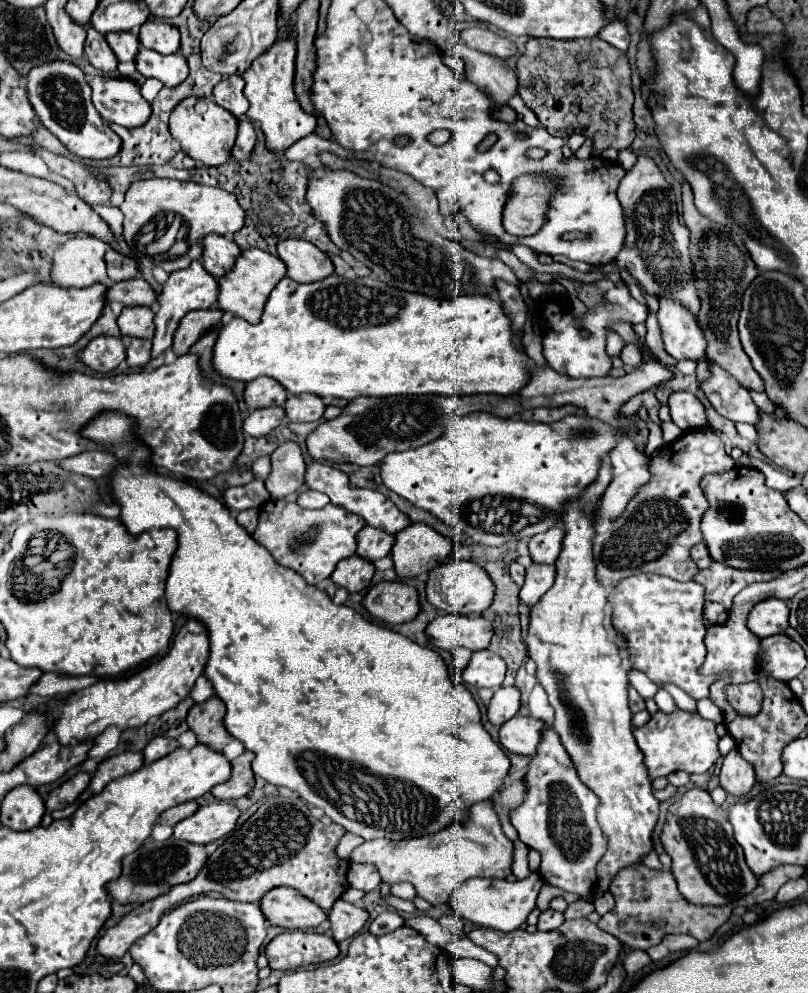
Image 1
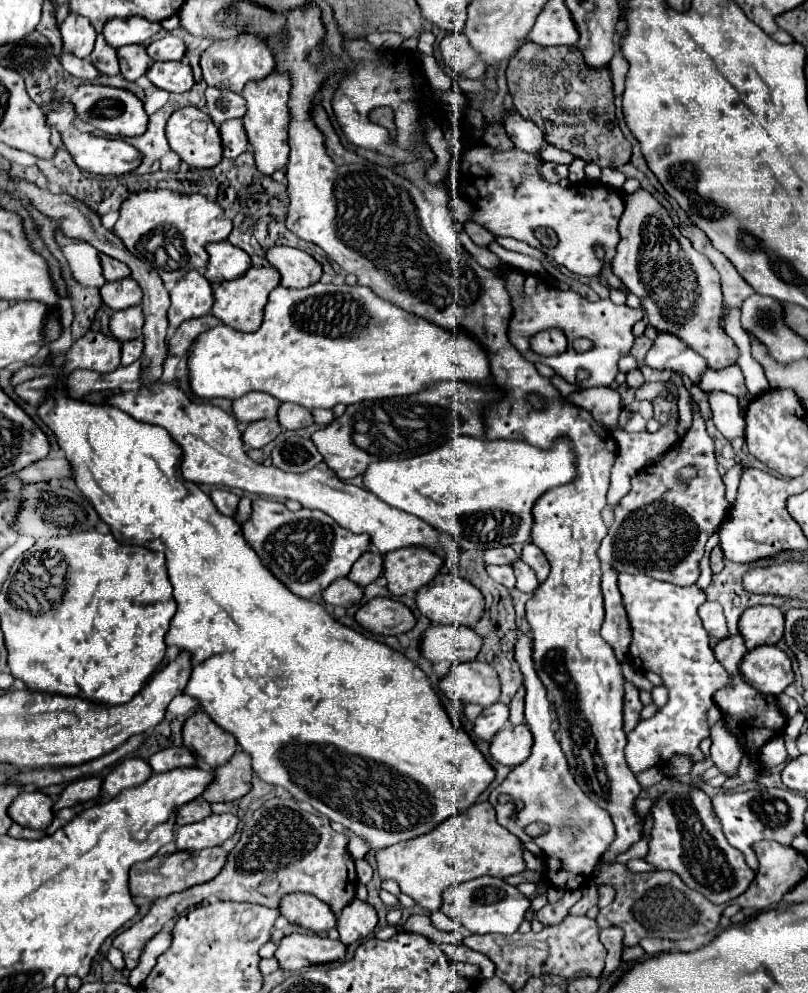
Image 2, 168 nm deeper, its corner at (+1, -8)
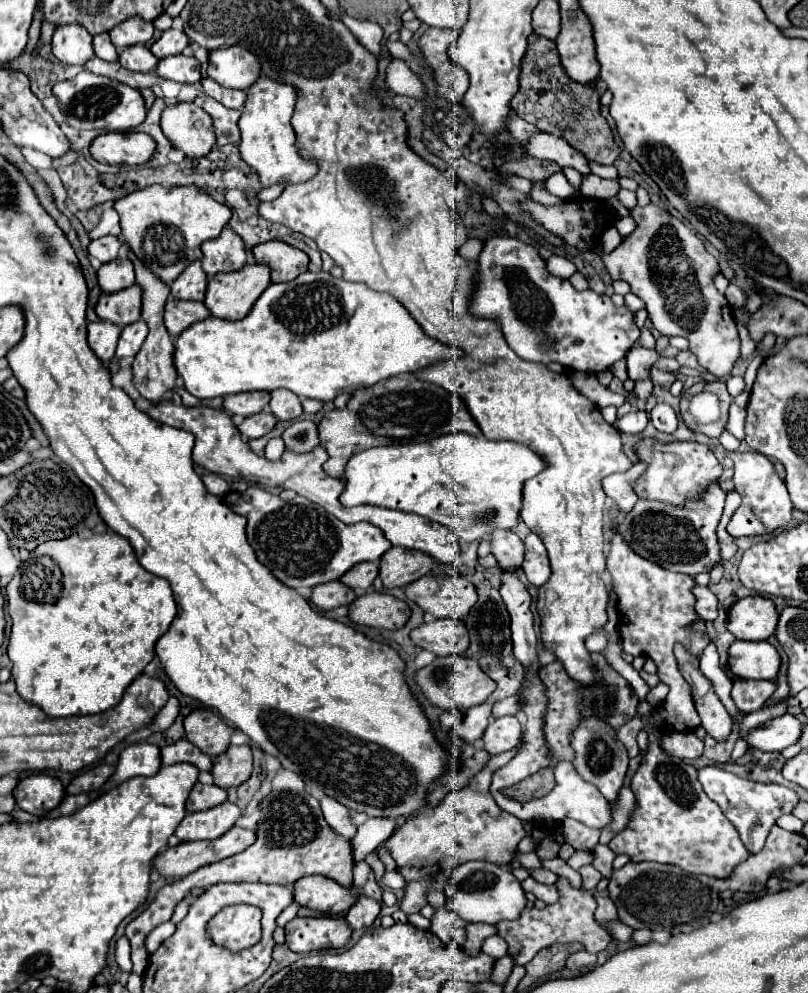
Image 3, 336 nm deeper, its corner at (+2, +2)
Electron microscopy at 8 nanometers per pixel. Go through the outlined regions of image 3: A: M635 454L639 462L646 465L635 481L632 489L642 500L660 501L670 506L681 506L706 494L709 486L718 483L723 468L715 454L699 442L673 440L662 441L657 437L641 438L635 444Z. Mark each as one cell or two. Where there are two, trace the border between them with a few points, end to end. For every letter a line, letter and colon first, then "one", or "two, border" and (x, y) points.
A: one

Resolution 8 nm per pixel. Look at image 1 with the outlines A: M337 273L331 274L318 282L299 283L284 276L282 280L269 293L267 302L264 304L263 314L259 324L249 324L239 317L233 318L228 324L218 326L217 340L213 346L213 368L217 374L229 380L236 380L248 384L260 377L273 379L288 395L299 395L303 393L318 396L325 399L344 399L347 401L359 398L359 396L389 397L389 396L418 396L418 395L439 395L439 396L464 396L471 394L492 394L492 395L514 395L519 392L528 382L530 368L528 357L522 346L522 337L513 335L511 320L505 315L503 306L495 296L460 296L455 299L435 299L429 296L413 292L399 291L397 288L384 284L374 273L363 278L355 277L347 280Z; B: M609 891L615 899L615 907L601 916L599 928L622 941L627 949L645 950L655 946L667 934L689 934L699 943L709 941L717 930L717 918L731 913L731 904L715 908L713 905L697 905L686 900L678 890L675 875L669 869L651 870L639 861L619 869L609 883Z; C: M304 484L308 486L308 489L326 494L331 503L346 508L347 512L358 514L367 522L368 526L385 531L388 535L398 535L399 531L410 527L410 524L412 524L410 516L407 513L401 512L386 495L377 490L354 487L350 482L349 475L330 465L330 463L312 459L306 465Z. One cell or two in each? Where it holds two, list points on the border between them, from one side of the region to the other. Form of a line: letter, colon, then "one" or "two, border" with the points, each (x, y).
A: one
B: one
C: one

